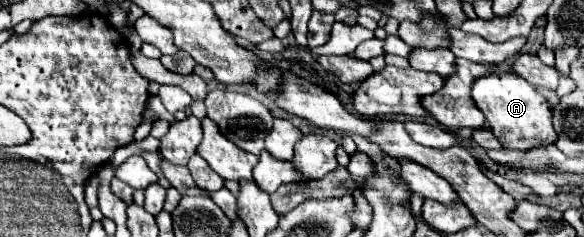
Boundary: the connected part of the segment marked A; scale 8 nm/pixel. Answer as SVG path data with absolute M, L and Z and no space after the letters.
M495 71L473 83L471 91L477 107L483 111L489 129L505 149L533 149L555 143L557 133L551 123L551 109L545 97L513 71Z

